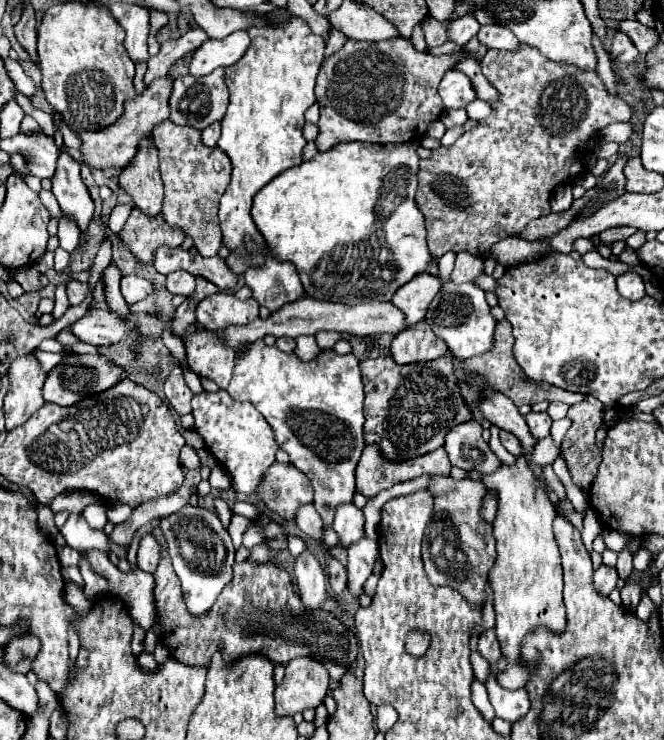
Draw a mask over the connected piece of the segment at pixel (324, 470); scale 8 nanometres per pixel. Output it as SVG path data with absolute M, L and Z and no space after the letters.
M256 340L238 354L226 390L234 400L250 400L262 412L274 430L276 442L288 452L290 462L312 480L314 506L324 526L332 526L336 506L352 502L356 494L354 468L366 448L362 416L364 384L358 358L326 348L312 362L300 362L294 354Z

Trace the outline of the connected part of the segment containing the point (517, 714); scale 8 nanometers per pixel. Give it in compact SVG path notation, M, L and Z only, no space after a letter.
M490 666L490 680L486 682L488 688L488 696L490 696L490 704L496 710L496 716L508 722L516 722L518 718L526 716L526 712L530 710L530 698L526 694L526 688L518 688L518 690L506 690L496 682L494 676L494 668Z

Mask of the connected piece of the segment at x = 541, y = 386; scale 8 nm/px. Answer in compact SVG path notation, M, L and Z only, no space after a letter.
M502 320L496 324L496 332L494 332L494 348L482 356L474 356L470 360L462 360L456 364L456 376L462 384L462 394L464 394L464 400L468 406L474 408L474 404L478 404L478 394L472 392L472 388L466 384L464 380L464 372L478 372L482 374L488 384L492 384L498 392L506 394L516 406L522 406L522 404L536 404L536 402L542 402L542 400L558 400L558 402L564 402L568 406L580 402L580 398L584 398L582 394L574 394L568 390L562 390L562 388L554 388L550 384L544 384L544 382L534 382L530 378L526 378L526 374L522 374L522 368L518 368L518 362L514 362L514 352L512 352L512 346L514 346L514 336L512 336L512 326L508 320Z

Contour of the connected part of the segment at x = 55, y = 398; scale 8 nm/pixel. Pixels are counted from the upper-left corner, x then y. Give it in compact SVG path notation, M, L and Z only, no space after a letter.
M76 354L72 360L66 360L58 364L44 382L44 400L54 402L58 406L72 406L88 396L100 394L114 386L120 380L122 370L118 366L112 366L112 362L106 356L92 356L92 354Z

